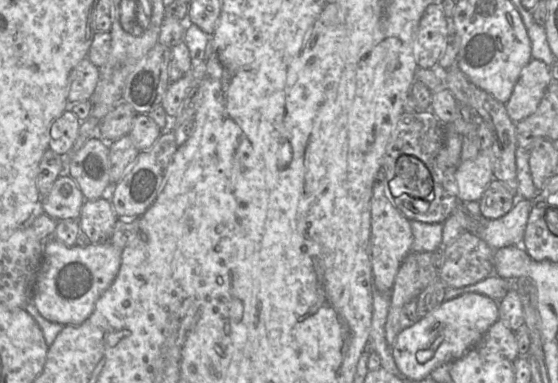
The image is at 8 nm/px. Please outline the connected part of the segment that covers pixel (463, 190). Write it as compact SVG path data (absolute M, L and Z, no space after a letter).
M492 147L474 159L462 160L455 172L459 201L479 201L493 178Z

